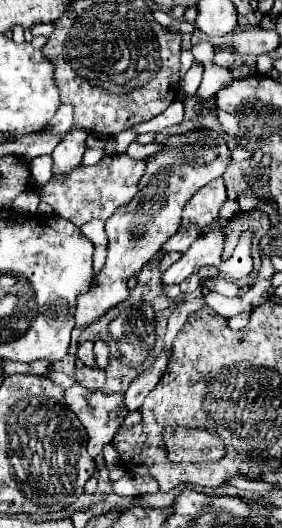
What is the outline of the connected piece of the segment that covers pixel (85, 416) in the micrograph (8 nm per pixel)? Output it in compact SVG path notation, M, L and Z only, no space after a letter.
M79 384L65 390L65 404L71 412L79 414L79 420L89 434L87 450L91 458L97 458L103 452L121 428L123 418L129 414L123 394L91 392Z

